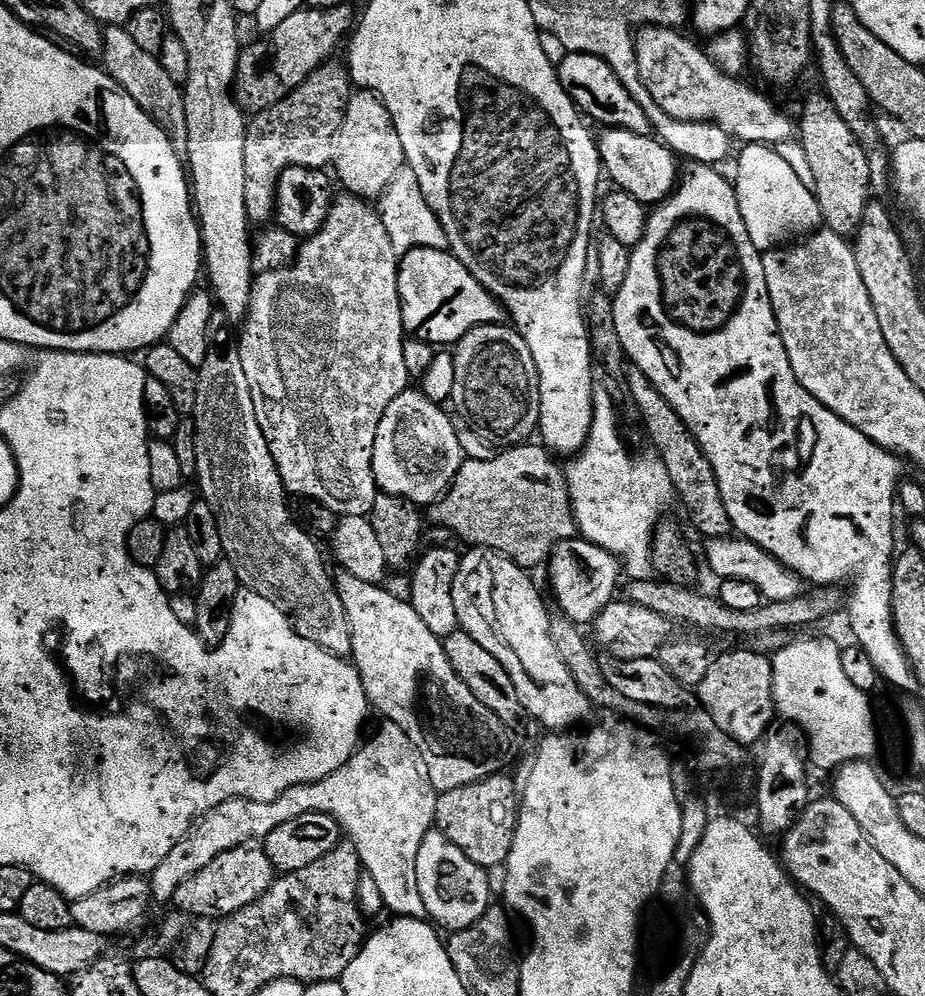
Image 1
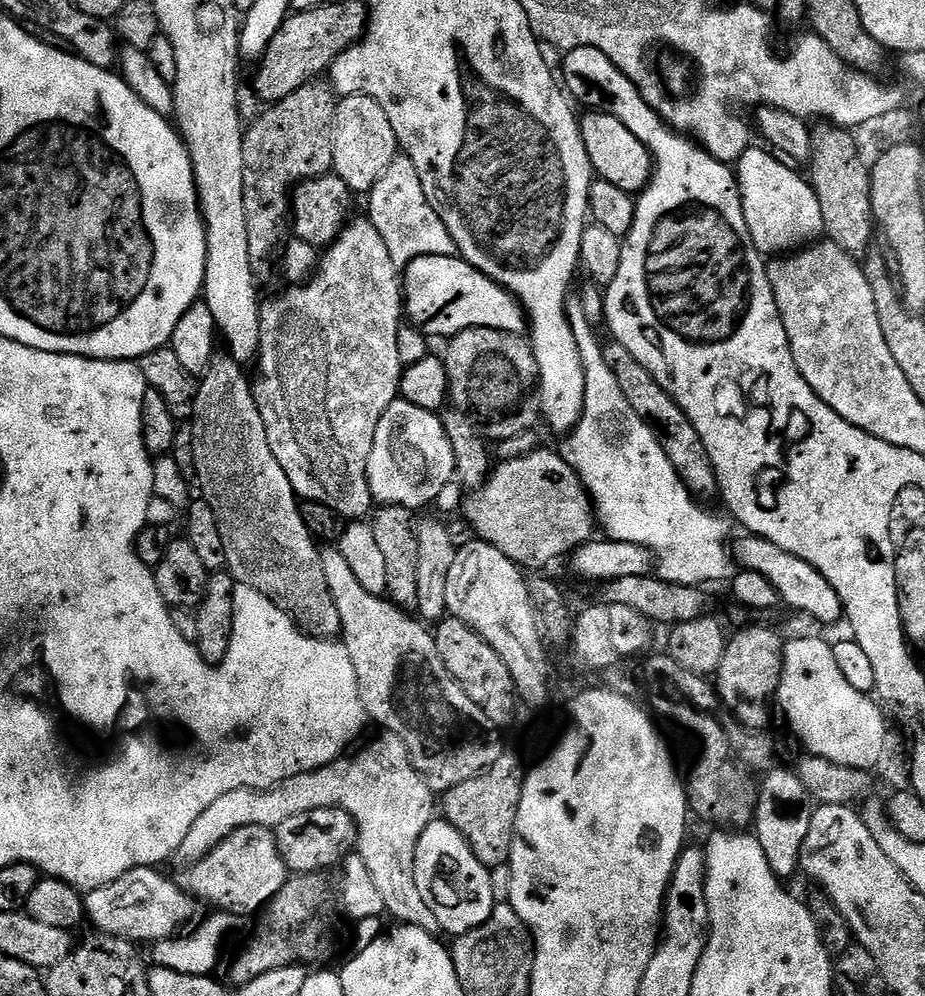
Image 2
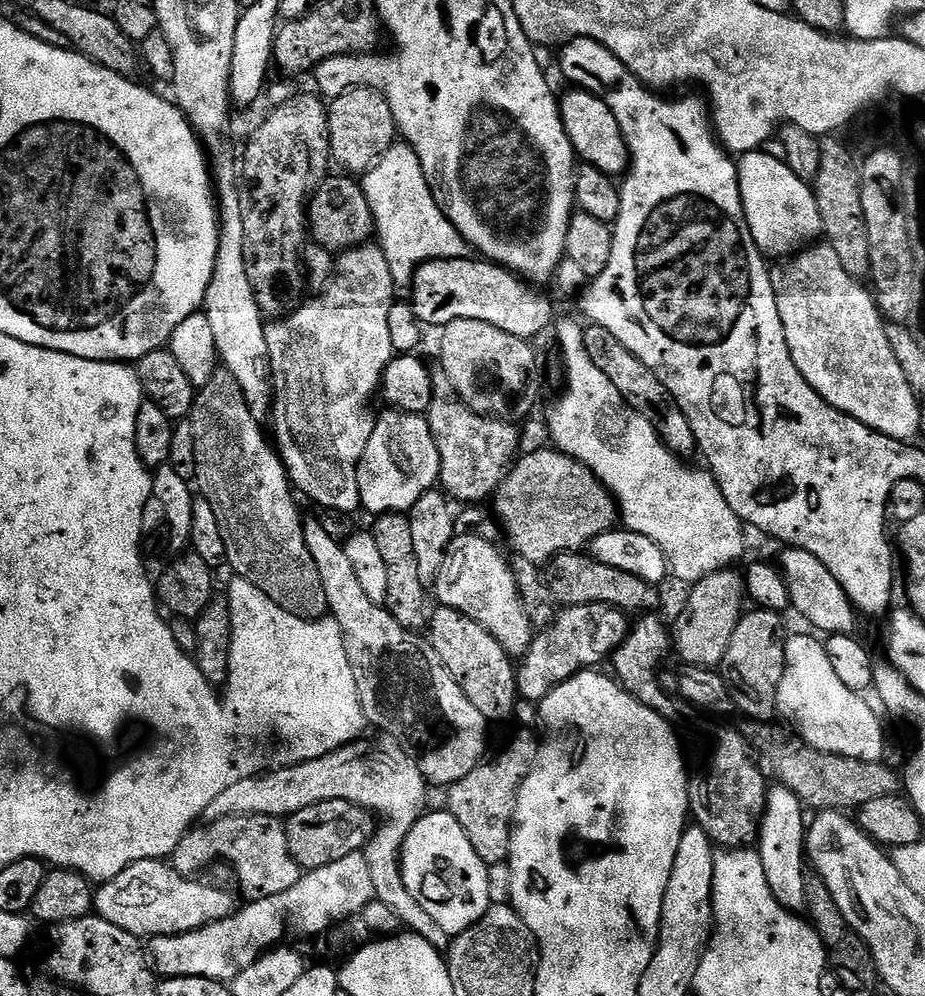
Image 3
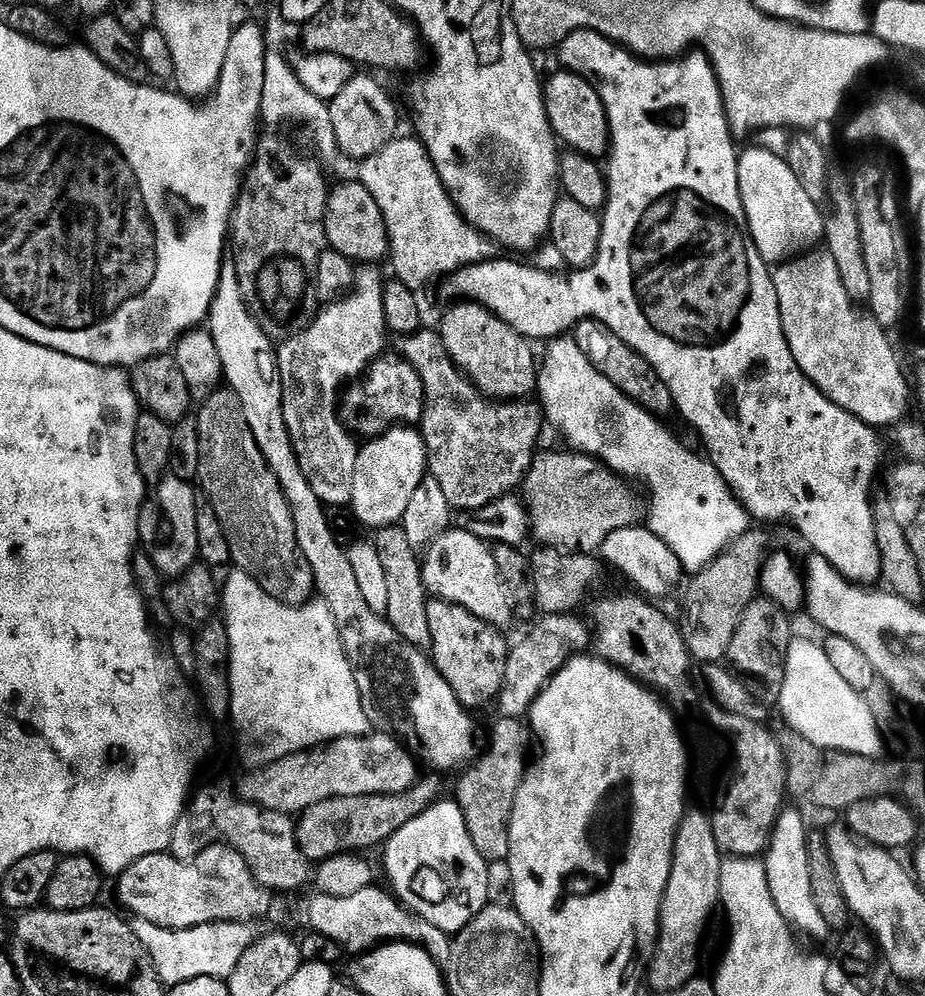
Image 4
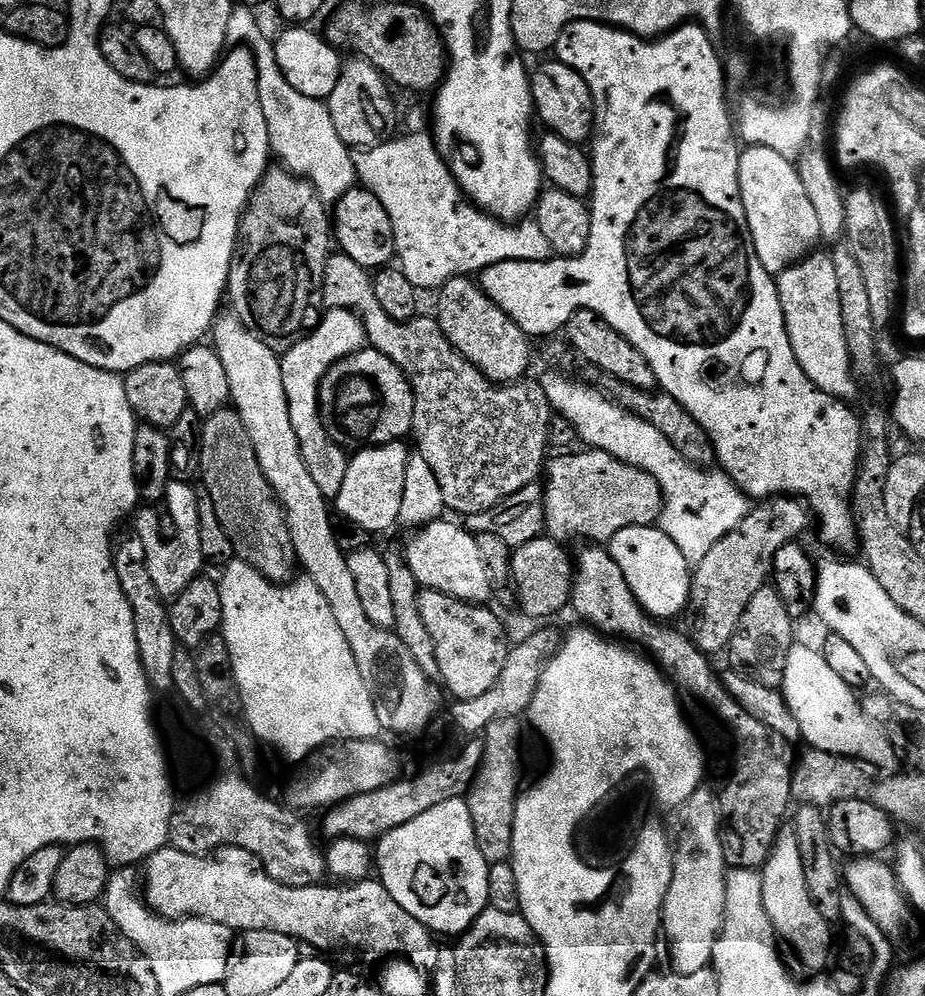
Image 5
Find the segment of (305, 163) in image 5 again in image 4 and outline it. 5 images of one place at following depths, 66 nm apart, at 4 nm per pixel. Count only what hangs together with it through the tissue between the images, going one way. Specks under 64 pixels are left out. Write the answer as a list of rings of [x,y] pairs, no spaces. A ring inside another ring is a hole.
[[[269,50],[266,54],[266,78],[262,85],[262,106],[260,107],[260,118],[265,125],[269,124],[269,129],[280,130],[283,124],[302,124],[312,135],[312,144],[320,151],[321,159],[330,160],[335,155],[339,155],[337,139],[334,135],[334,124],[330,119],[328,104],[322,98],[318,98],[314,94],[310,94],[310,90],[306,90],[306,86],[302,86],[302,82],[298,78],[295,67],[283,56],[282,53],[276,50]]]

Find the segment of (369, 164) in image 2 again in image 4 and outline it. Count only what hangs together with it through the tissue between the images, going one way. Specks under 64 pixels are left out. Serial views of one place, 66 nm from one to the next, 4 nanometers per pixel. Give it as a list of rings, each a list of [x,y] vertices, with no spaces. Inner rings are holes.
[[[353,75],[346,86],[328,104],[330,119],[334,124],[334,135],[339,151],[348,155],[353,162],[378,154],[382,146],[397,139],[396,104],[388,97],[388,92],[372,76]]]

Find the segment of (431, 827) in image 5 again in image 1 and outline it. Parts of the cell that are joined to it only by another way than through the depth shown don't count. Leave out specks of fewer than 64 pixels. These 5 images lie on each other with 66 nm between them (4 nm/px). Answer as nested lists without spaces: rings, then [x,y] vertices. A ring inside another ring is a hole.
[[[438,830],[426,834],[422,850],[418,850],[416,873],[418,890],[422,894],[422,902],[426,902],[428,916],[441,929],[448,928],[449,933],[460,932],[478,922],[490,906],[487,871],[470,862],[470,858],[466,858],[466,854],[458,850],[458,846],[447,843]]]

